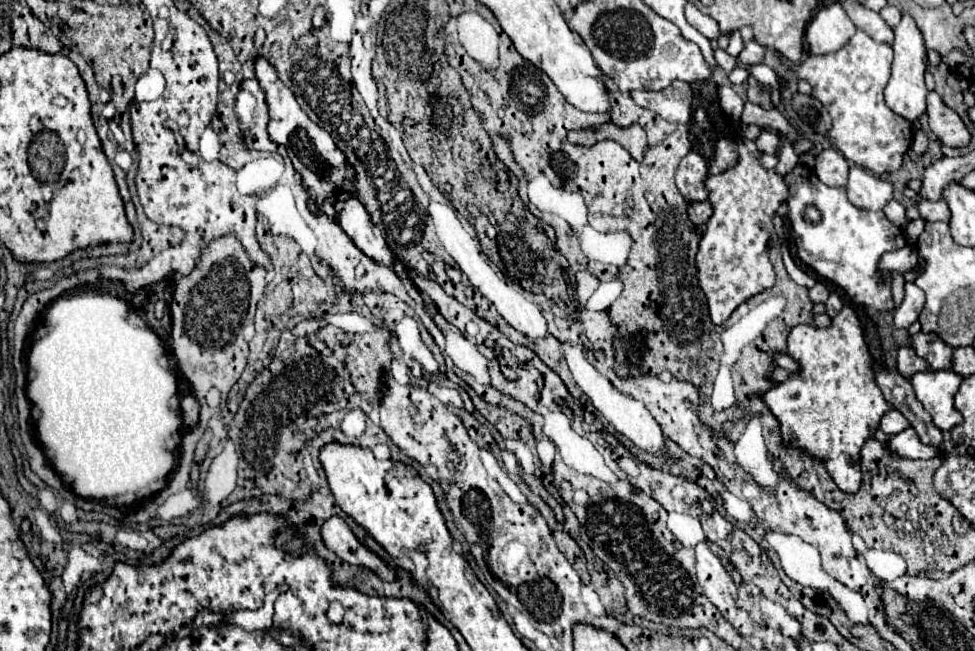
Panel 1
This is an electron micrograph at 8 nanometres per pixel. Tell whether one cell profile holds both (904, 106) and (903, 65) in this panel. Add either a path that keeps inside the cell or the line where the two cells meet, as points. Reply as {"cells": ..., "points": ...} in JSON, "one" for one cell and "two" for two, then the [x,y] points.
{"cells":"one","points":[[902,87]]}

